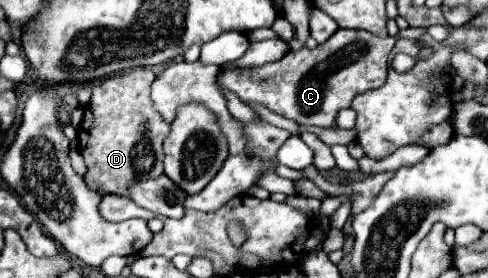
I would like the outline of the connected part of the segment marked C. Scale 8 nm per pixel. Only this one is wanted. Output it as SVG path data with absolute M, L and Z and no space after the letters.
M338 30L332 38L328 38L324 44L318 44L314 50L310 48L300 48L300 50L290 50L284 58L278 62L270 62L258 68L236 68L236 70L224 70L218 74L218 82L232 90L242 102L256 102L266 106L268 110L286 116L298 124L310 124L310 126L320 126L320 128L334 128L334 118L340 108L348 108L352 98L356 94L380 88L386 82L386 60L388 54L394 46L394 38L378 38L366 30Z

